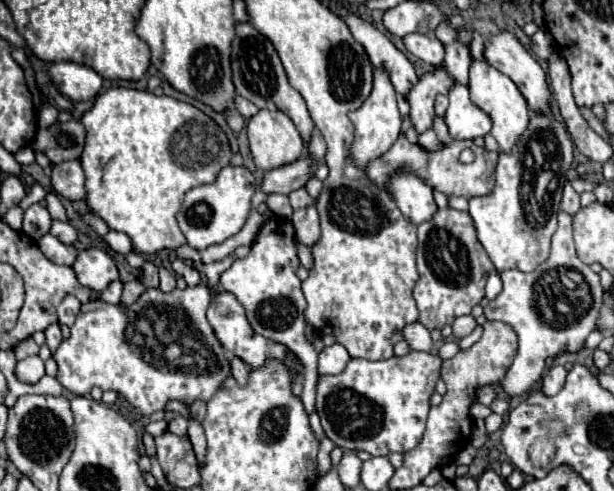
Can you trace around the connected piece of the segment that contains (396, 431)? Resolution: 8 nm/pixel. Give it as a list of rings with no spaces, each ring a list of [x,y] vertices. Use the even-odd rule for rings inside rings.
[[[411,351],[403,357],[391,357],[385,361],[351,359],[343,373],[321,375],[317,383],[317,411],[327,437],[341,449],[367,451],[371,455],[407,453],[419,445],[425,431],[425,421],[431,409],[429,397],[435,393],[435,383],[441,379],[443,359],[433,353]]]

